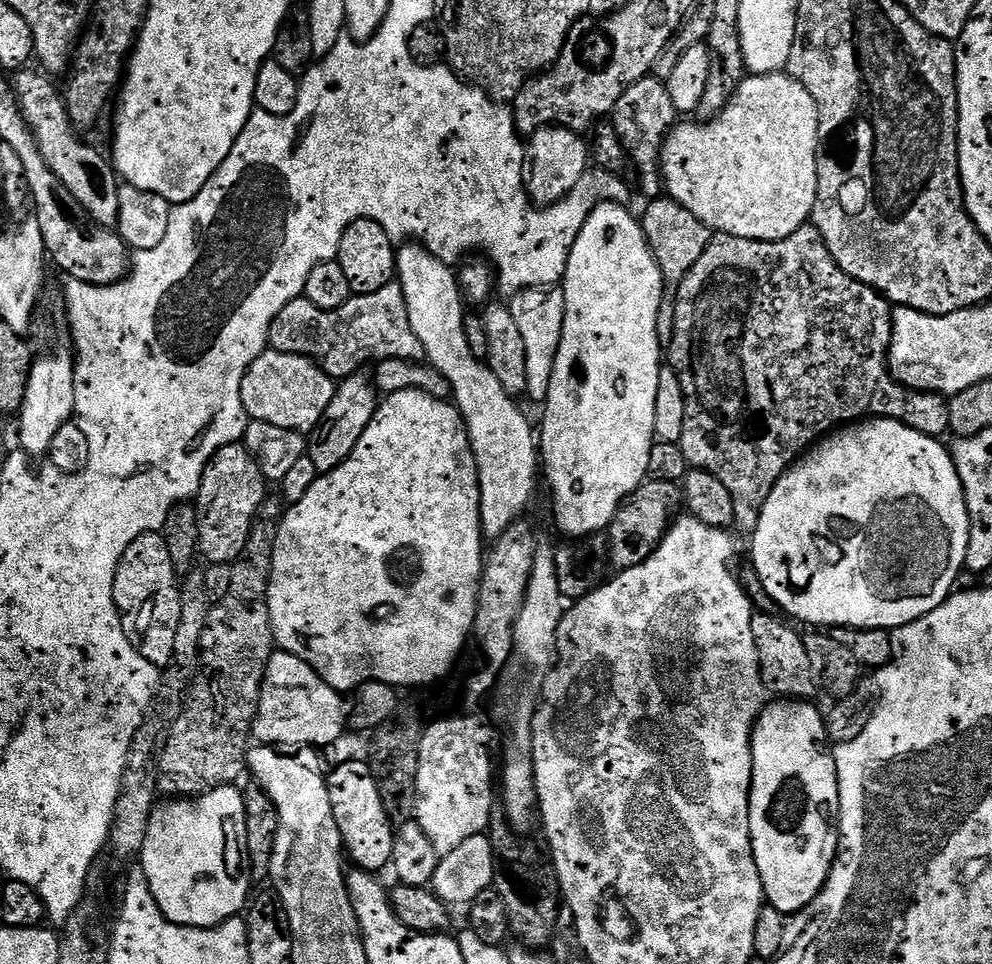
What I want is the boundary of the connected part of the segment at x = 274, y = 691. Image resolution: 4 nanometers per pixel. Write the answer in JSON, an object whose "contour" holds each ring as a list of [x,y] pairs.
{"contour":[[[283,649],[273,651],[260,684],[259,704],[252,720],[251,737],[261,745],[287,748],[286,746],[328,746],[338,741],[346,732],[347,713],[344,712],[343,695],[321,678],[306,662]]]}

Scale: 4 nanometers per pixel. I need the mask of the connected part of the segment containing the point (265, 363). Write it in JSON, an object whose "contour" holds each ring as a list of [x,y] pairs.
{"contour":[[[266,350],[246,370],[240,393],[245,413],[252,420],[308,434],[326,414],[326,406],[330,406],[337,387],[337,381],[327,376],[323,367],[307,356]]]}

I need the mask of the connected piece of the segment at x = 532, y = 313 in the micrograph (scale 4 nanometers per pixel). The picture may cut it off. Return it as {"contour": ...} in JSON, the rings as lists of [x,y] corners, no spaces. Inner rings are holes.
{"contour":[[[563,287],[527,288],[511,297],[510,307],[514,314],[514,322],[518,324],[518,331],[522,334],[522,343],[526,346],[527,399],[547,401],[554,358],[558,354],[564,325]]]}

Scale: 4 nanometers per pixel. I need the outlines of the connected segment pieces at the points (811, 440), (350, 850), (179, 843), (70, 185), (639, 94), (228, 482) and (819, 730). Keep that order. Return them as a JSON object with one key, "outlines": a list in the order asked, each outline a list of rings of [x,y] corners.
{"outlines":[[[[810,222],[803,224],[798,230],[794,230],[794,234],[790,234],[781,240],[751,240],[750,238],[738,238],[731,236],[725,232],[717,232],[709,239],[706,250],[702,254],[702,258],[698,258],[698,262],[694,262],[694,266],[686,274],[686,278],[681,280],[676,292],[676,309],[672,312],[672,345],[667,345],[666,356],[670,359],[670,366],[678,374],[678,382],[682,382],[682,394],[686,398],[686,426],[682,426],[682,438],[679,445],[682,454],[686,454],[689,465],[693,469],[701,472],[709,472],[714,474],[714,478],[718,478],[718,482],[722,482],[722,486],[726,486],[726,490],[730,490],[730,498],[734,498],[734,525],[735,531],[751,534],[758,530],[758,518],[762,514],[762,506],[766,506],[766,498],[770,498],[770,490],[774,490],[774,486],[780,481],[782,473],[788,471],[801,455],[808,451],[813,444],[817,443],[821,438],[829,435],[833,430],[839,429],[841,426],[851,425],[853,422],[860,422],[869,416],[872,418],[883,418],[886,420],[897,420],[906,426],[910,426],[914,430],[918,430],[927,436],[937,438],[943,437],[943,432],[949,431],[948,423],[950,422],[950,410],[948,409],[948,400],[935,392],[915,392],[914,389],[908,388],[905,384],[899,384],[892,377],[892,373],[888,370],[888,347],[892,341],[892,310],[893,305],[889,304],[879,292],[874,291],[870,286],[866,286],[862,282],[858,282],[854,278],[850,278],[850,274],[843,272],[838,266],[838,262],[834,262],[834,258],[830,254],[830,250],[826,250],[822,234],[818,234],[818,230]]],[[[363,759],[348,760],[340,764],[332,773],[327,773],[328,793],[330,794],[330,806],[334,806],[334,822],[338,822],[340,831],[340,843],[347,859],[352,860],[357,869],[362,872],[380,874],[383,868],[387,869],[392,862],[394,854],[394,824],[391,824],[390,813],[386,806],[382,806],[382,794],[378,794],[378,782],[374,778],[372,768]]],[[[227,784],[200,796],[168,798],[165,804],[156,804],[148,816],[146,842],[138,853],[144,869],[142,875],[148,882],[158,910],[170,922],[191,928],[216,928],[222,922],[239,917],[249,903],[248,891],[254,888],[248,867],[247,812],[244,793],[239,787]]],[[[20,70],[15,73],[16,103],[19,104],[20,113],[28,123],[28,129],[32,131],[38,150],[42,150],[42,158],[46,158],[46,166],[50,166],[50,170],[54,170],[54,174],[58,174],[62,186],[66,186],[66,190],[70,190],[70,194],[74,194],[84,215],[93,224],[101,224],[103,228],[115,229],[120,209],[122,184],[109,157],[105,153],[103,156],[98,149],[91,148],[84,141],[81,133],[72,127],[61,89],[57,85],[55,88],[48,81],[51,79],[47,75],[41,74],[39,71],[36,71],[37,73],[28,71]]],[[[649,74],[624,89],[610,113],[611,131],[616,132],[617,138],[621,140],[631,167],[636,167],[637,174],[644,176],[644,184],[649,192],[647,195],[652,198],[659,197],[662,192],[660,148],[678,123],[678,113],[670,99],[667,83],[663,79],[655,80],[654,77],[655,75]]],[[[243,443],[227,444],[212,455],[194,500],[200,535],[199,555],[203,559],[205,556],[208,564],[231,564],[238,554],[244,552],[245,546],[254,536],[252,519],[257,519],[260,506],[266,499],[264,487],[264,475]]],[[[780,698],[769,703],[760,713],[755,728],[752,729],[752,792],[748,796],[750,806],[750,838],[754,850],[754,862],[758,866],[758,874],[762,878],[764,899],[783,914],[800,912],[803,908],[811,909],[816,903],[816,896],[828,881],[832,863],[836,860],[836,851],[840,841],[838,821],[840,818],[840,791],[838,790],[838,774],[836,773],[836,758],[828,739],[828,725],[823,711],[815,708],[815,703],[807,700]]]]}

